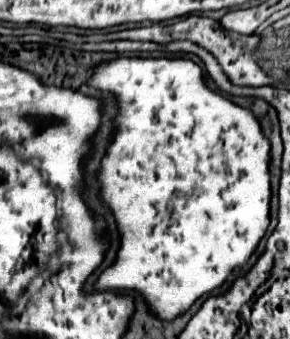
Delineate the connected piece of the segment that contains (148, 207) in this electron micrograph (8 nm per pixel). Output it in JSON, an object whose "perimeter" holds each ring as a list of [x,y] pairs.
{"perimeter":[[[116,58],[112,62],[100,64],[90,78],[92,88],[104,90],[104,92],[108,90],[108,92],[118,96],[118,111],[113,120],[114,138],[102,159],[102,174],[100,176],[102,176],[104,202],[112,208],[112,212],[116,216],[116,222],[118,222],[118,230],[122,234],[122,242],[120,242],[116,262],[114,262],[114,266],[106,268],[100,274],[100,282],[96,284],[96,288],[98,290],[126,290],[126,288],[138,290],[140,294],[144,294],[152,312],[162,320],[174,320],[176,316],[186,312],[194,304],[194,300],[198,300],[202,294],[218,288],[234,268],[246,264],[248,258],[252,256],[252,252],[256,250],[258,242],[266,234],[266,228],[268,228],[268,222],[270,222],[270,194],[272,194],[270,192],[270,170],[268,170],[270,142],[264,136],[258,120],[254,118],[254,114],[250,110],[244,110],[244,108],[232,104],[230,100],[226,100],[224,96],[220,96],[218,92],[212,92],[202,82],[202,74],[198,74],[198,72],[200,70],[196,68],[196,64],[192,60]]]}

